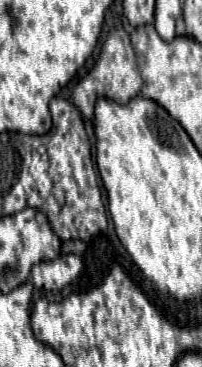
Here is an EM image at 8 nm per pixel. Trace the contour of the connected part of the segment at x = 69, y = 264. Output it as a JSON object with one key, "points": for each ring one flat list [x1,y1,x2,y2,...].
{"points":[[67,254,61,260,51,262,39,262,31,270,31,278,37,290,59,290,75,282,83,269,83,262,75,254]]}

